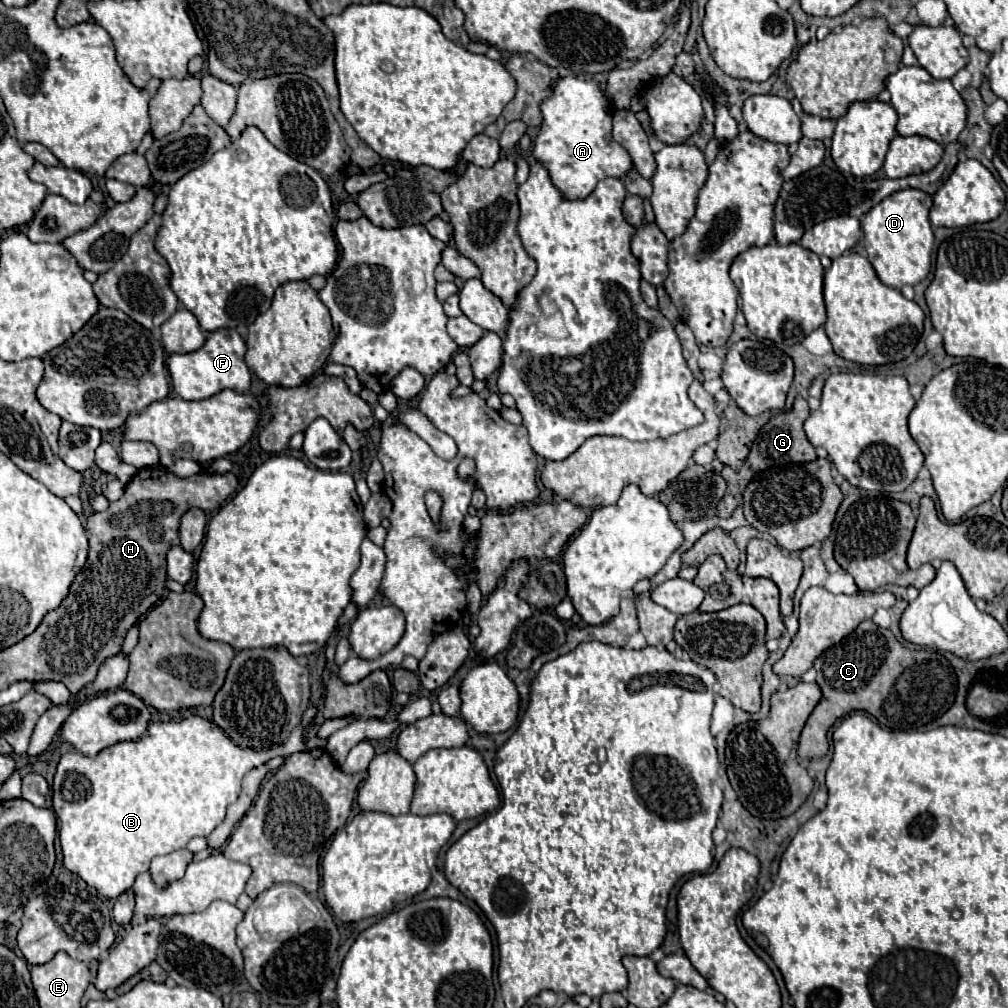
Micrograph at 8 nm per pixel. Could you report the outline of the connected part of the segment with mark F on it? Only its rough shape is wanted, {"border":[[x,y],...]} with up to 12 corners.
{"border":[[217,329],[201,349],[169,355],[187,401],[249,391],[245,341]]}

